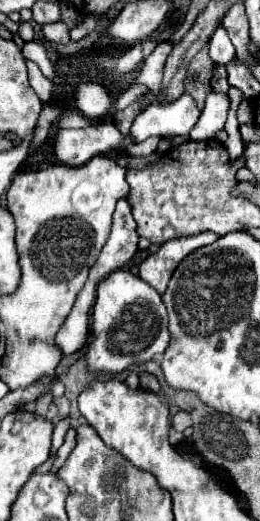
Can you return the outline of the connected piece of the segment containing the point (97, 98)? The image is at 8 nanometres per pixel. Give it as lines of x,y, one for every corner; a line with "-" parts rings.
82,82
74,92
74,108
92,120
98,120
110,112
112,96
108,88
98,82

